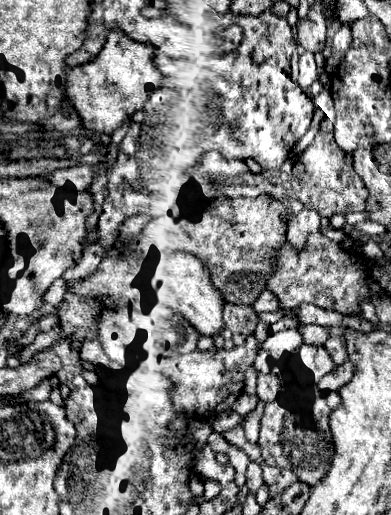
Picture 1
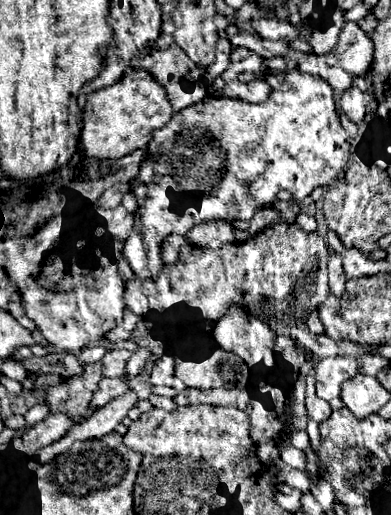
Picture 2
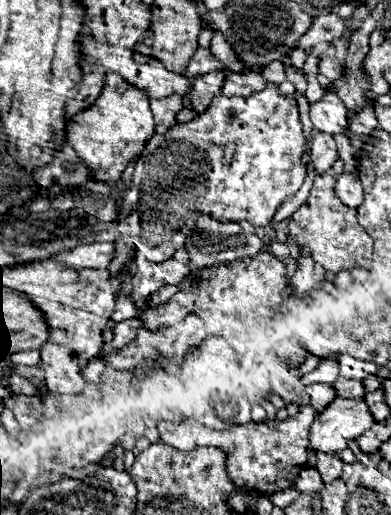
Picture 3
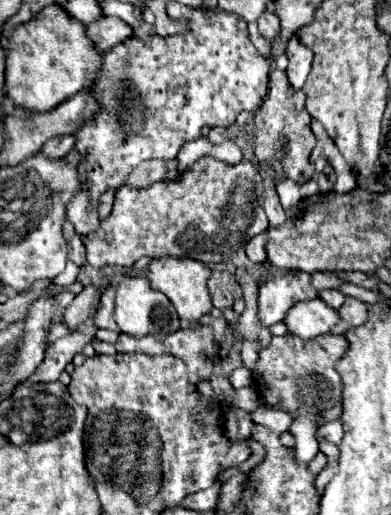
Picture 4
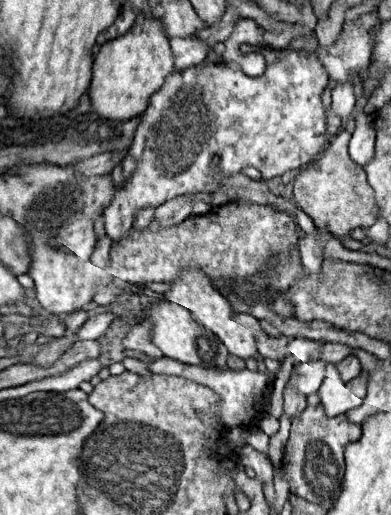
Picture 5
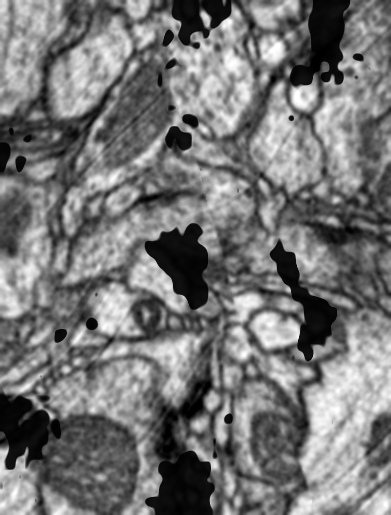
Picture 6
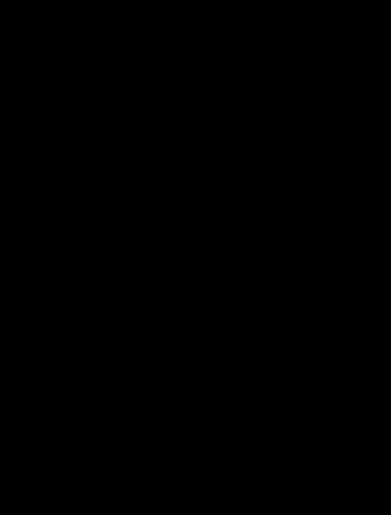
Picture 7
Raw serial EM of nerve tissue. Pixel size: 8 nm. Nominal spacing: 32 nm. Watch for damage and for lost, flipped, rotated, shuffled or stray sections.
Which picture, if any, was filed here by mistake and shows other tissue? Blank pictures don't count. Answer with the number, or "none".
none

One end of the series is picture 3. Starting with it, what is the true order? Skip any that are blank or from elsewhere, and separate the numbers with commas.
3, 1, 6, 5, 2, 4

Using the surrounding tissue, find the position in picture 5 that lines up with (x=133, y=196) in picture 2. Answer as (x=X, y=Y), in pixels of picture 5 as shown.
(x=123, y=169)

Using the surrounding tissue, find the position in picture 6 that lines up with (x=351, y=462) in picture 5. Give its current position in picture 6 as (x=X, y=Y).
(x=311, y=403)

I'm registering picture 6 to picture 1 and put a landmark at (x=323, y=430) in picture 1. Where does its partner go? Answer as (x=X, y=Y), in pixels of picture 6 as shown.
(x=293, y=406)

